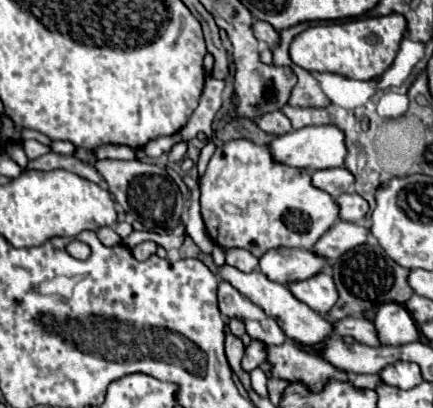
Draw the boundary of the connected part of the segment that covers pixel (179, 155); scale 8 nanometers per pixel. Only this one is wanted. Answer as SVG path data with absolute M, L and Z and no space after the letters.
M180 141L180 143L172 145L172 149L168 151L168 161L170 161L170 163L174 163L174 161L182 161L182 159L184 159L184 155L186 155L186 152L186 141Z

